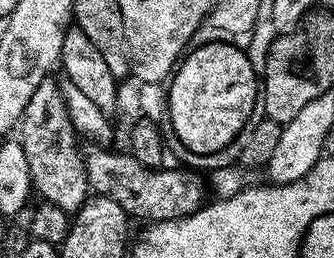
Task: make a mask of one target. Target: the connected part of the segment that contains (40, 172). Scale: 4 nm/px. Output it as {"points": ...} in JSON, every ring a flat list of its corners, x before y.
{"points":[[43,81,38,91,30,95,30,103,26,103,26,111,20,116,18,134,24,148,22,161,30,167,33,190,41,193,39,196,43,200,54,203,54,207,62,207,62,211,74,215,90,196,88,176,81,142,64,102,63,88,59,84,56,86,54,81]]}

